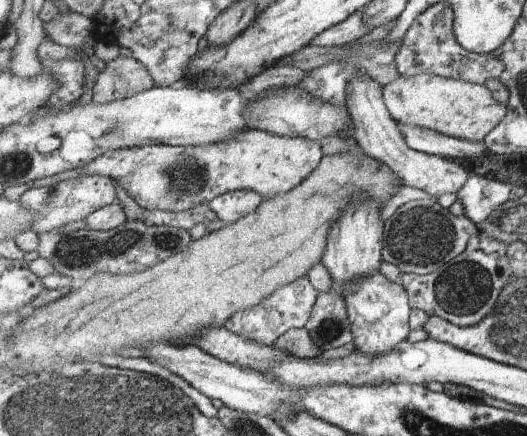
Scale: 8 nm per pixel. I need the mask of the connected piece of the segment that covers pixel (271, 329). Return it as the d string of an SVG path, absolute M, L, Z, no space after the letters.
M303 275L293 283L289 283L275 291L261 305L249 307L245 311L237 311L235 315L231 315L231 323L228 324L228 327L241 335L245 335L251 341L257 341L257 343L263 343L263 345L274 345L277 339L285 335L287 331L291 331L293 328L306 327L309 319L311 319L318 293L319 291L315 289L311 277Z

